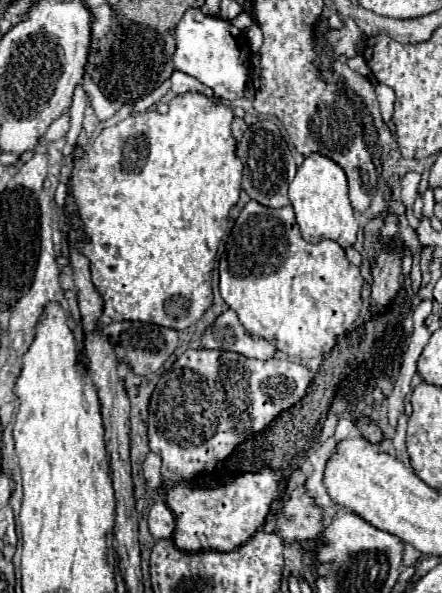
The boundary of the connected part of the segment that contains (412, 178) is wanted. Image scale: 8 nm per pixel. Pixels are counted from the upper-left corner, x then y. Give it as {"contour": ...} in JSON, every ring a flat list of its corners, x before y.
{"contour":[[408,172,404,178,402,178,402,202,406,206,406,216,408,216,408,222,410,226,416,230,418,228,418,218,414,216,414,210,412,210,412,204,414,204,414,198,418,194,418,182,420,182,420,174,418,172]]}

